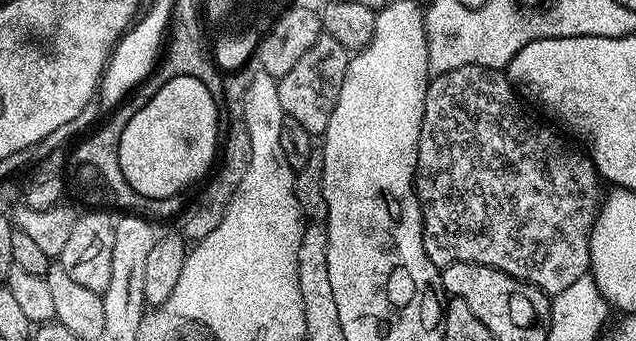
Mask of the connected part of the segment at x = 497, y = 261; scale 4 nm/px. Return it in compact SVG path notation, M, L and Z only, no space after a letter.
M458 66L458 70L441 72L433 75L428 81L426 90L426 106L422 114L422 130L418 142L418 162L416 163L416 196L420 200L422 210L422 226L424 227L424 249L426 258L434 262L439 269L454 262L474 262L482 266L490 266L510 274L515 280L523 280L547 292L549 297L559 294L566 286L571 286L578 278L590 272L590 238L596 218L600 214L602 191L596 181L596 168L591 155L579 152L572 144L567 144L555 127L547 128L539 124L526 109L521 97L512 86L511 80L499 68L486 66Z

